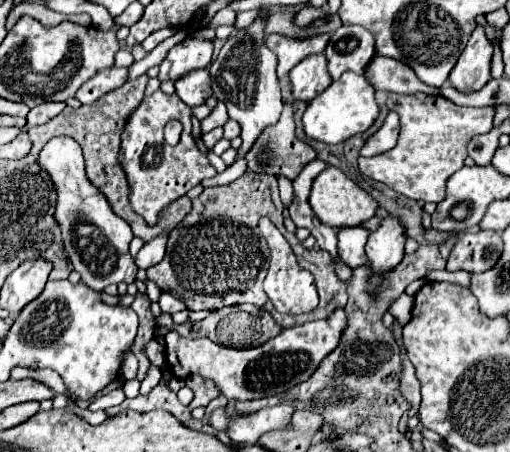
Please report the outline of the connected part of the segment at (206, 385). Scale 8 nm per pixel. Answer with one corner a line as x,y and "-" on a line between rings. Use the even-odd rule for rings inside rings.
187,378
185,384
193,390
193,400
191,400
191,408
197,408
197,406
207,406
213,398
219,396
219,390
213,386
213,382
205,380
205,378

